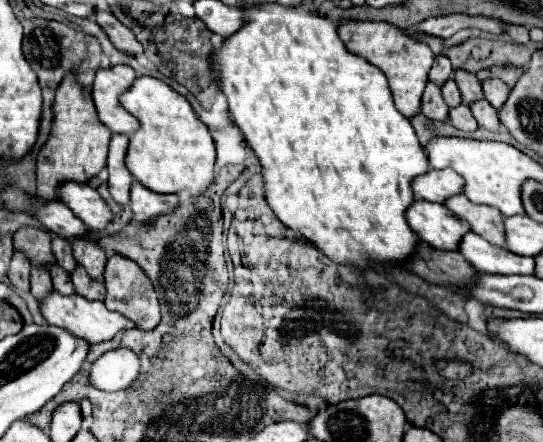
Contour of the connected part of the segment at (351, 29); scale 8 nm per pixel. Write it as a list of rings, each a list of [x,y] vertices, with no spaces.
[[[341,20],[339,36],[351,52],[363,56],[365,60],[369,60],[371,64],[385,72],[389,88],[395,98],[395,106],[403,116],[411,118],[413,114],[419,112],[419,102],[427,82],[427,74],[429,68],[433,66],[433,52],[425,42],[403,32],[395,24],[373,20]]]

